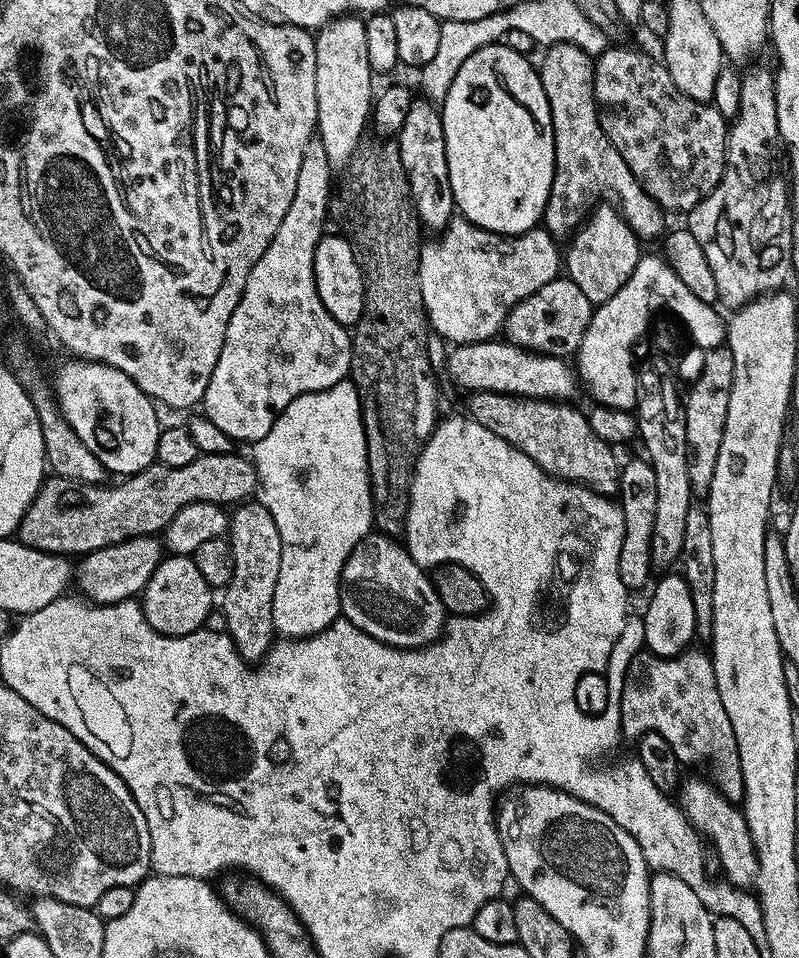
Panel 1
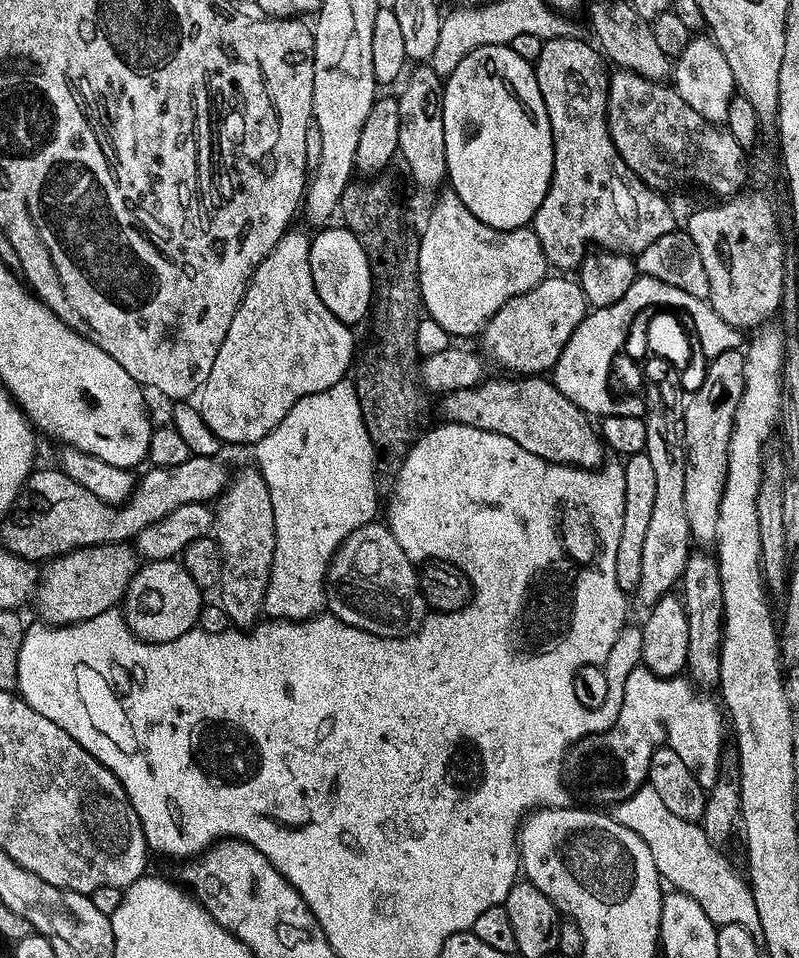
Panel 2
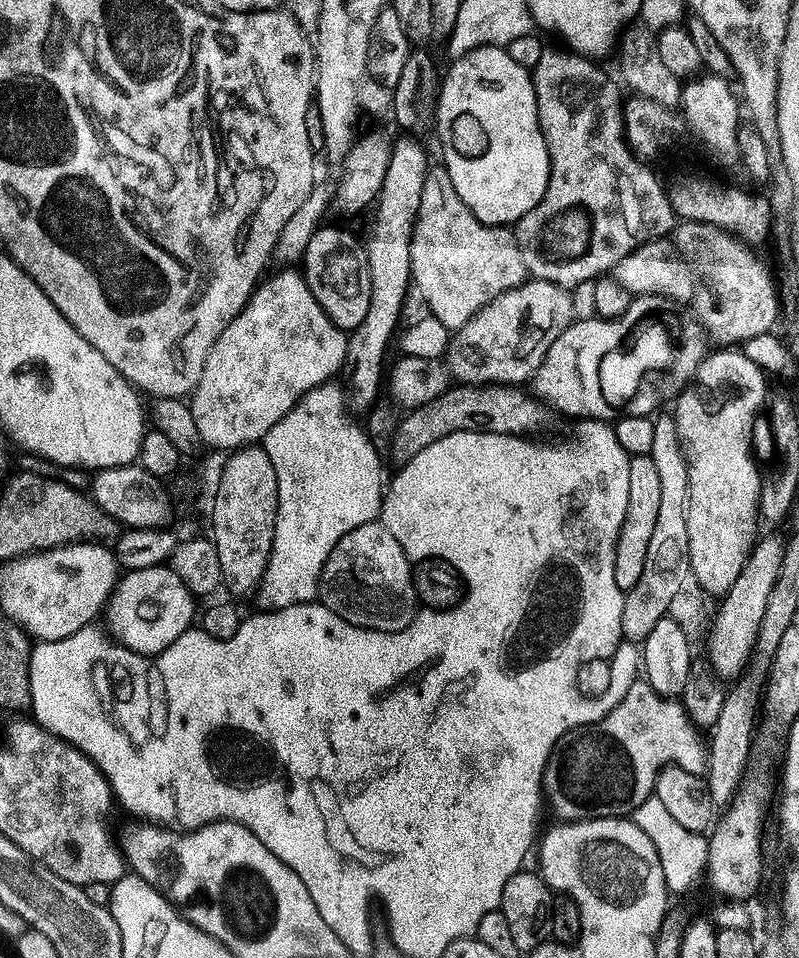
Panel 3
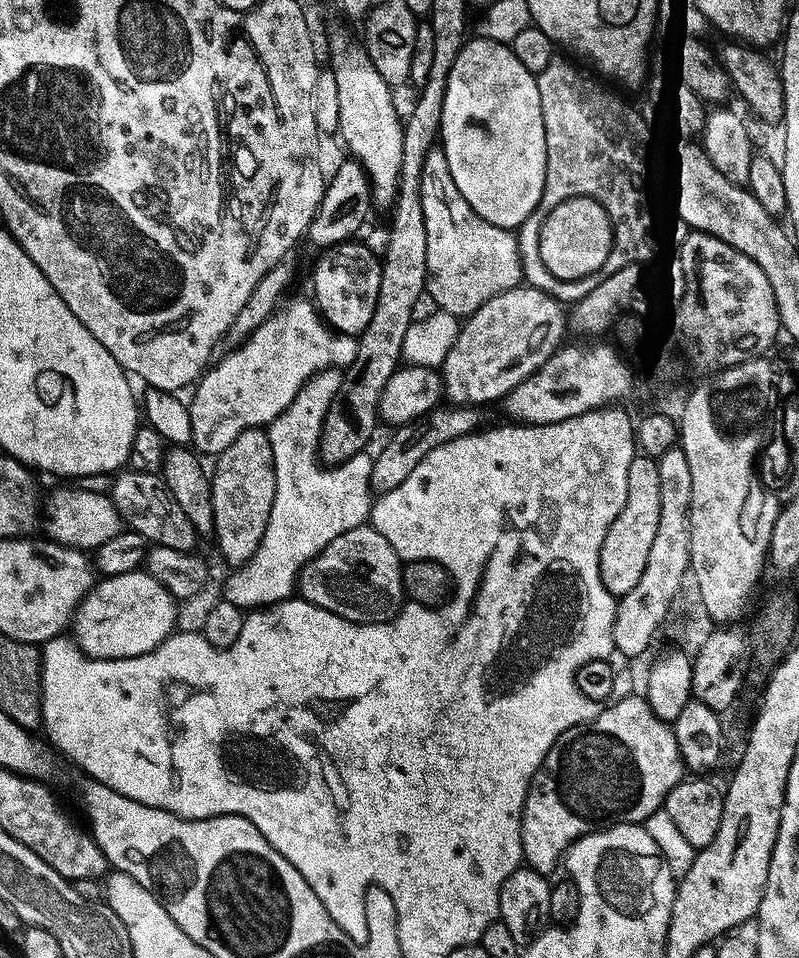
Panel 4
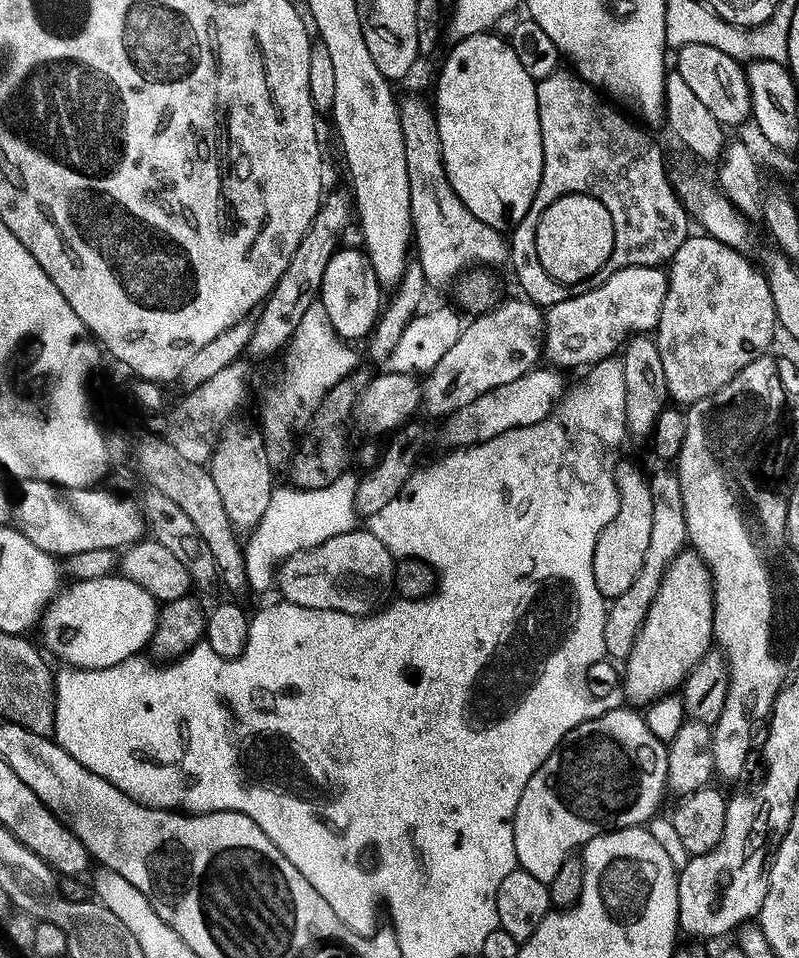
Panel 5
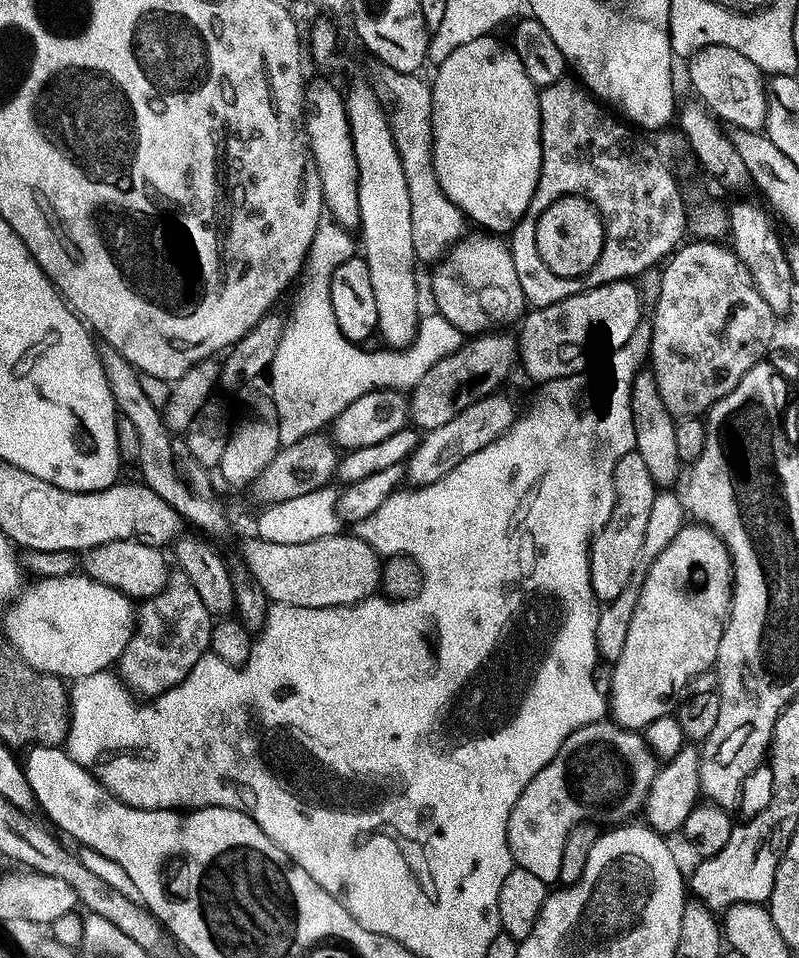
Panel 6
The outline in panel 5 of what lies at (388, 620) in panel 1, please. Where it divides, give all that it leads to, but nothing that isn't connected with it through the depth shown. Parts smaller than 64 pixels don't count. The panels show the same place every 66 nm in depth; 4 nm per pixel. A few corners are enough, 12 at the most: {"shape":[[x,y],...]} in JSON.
{"shape":[[367,530],[278,565],[275,587],[310,610],[370,616],[394,557]]}

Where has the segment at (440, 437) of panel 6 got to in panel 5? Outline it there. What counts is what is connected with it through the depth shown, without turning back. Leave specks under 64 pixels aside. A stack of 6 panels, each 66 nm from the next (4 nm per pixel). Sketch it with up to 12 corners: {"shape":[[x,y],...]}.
{"shape":[[563,371],[531,372],[474,398],[447,421],[449,449],[542,422]]}

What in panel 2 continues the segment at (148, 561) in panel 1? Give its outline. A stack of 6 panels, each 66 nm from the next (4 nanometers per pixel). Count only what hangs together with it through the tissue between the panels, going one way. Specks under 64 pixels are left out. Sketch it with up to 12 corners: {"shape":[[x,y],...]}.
{"shape":[[127,543],[76,548],[43,565],[39,619],[113,611],[138,557]]}

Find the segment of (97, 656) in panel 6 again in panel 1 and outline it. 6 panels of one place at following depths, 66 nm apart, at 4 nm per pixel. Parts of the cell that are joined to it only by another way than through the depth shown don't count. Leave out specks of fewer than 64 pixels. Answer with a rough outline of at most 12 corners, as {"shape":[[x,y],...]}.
{"shape":[[165,555],[142,593],[164,636],[201,631],[214,589],[192,556]]}

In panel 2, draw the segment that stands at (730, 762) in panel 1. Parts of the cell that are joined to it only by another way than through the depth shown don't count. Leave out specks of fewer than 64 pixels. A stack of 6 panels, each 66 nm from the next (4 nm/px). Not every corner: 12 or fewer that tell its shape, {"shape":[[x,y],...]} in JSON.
{"shape":[[643,666],[605,732],[565,754],[593,805],[645,787],[666,745],[709,790],[726,716],[683,675]]}

